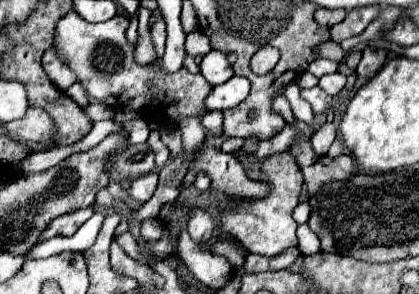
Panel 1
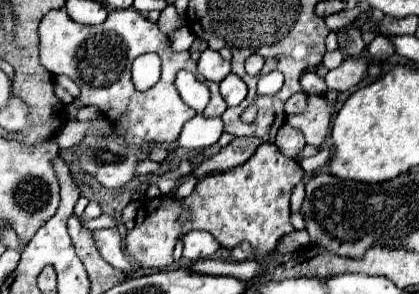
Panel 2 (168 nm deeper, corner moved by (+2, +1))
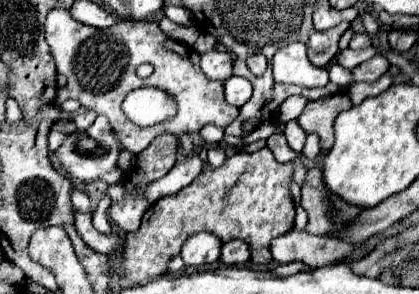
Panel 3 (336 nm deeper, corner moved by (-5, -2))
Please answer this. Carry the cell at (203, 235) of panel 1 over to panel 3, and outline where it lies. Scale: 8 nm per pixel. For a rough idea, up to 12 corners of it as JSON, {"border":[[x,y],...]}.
{"border":[[209,232],[187,238],[181,258],[187,266],[213,264],[221,242]]}

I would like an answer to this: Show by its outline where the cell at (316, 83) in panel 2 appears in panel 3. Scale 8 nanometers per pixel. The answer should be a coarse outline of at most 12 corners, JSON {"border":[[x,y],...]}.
{"border":[[301,42],[287,44],[273,56],[277,82],[323,88],[325,68],[307,58]]}

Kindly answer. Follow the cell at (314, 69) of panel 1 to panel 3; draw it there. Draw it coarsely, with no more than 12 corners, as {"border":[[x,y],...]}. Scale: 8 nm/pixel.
{"border":[[376,50],[339,52],[337,64],[351,70],[357,64],[373,58]]}

